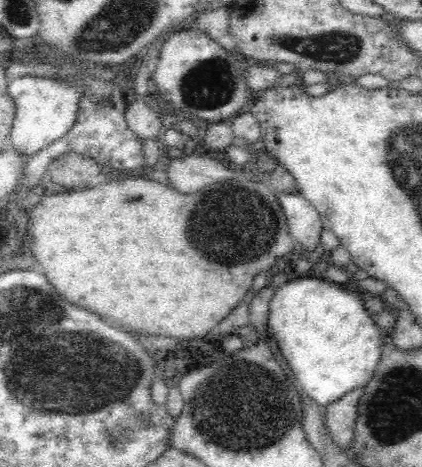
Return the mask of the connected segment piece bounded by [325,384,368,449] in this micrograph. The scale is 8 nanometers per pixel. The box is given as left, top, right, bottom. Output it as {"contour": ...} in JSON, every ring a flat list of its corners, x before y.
{"contour":[[368,384,356,388,342,399,326,406,325,425,334,445,337,445,340,449,348,449,352,445,355,436,358,404,360,404,366,388,368,388]]}

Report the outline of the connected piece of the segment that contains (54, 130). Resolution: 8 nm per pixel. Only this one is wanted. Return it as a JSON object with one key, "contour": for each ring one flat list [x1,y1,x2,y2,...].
{"contour":[[32,75,12,78,8,81,7,91,15,104,15,119,8,134,7,147,26,156,36,154,66,134,76,120,76,106,82,96,80,87,72,87,66,81]]}

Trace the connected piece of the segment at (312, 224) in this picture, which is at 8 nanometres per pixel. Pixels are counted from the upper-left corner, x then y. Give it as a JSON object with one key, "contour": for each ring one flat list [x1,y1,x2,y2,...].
{"contour":[[274,190,274,195,282,207,290,236,298,249,306,248,307,252,314,250,324,229,318,211,296,190]]}

